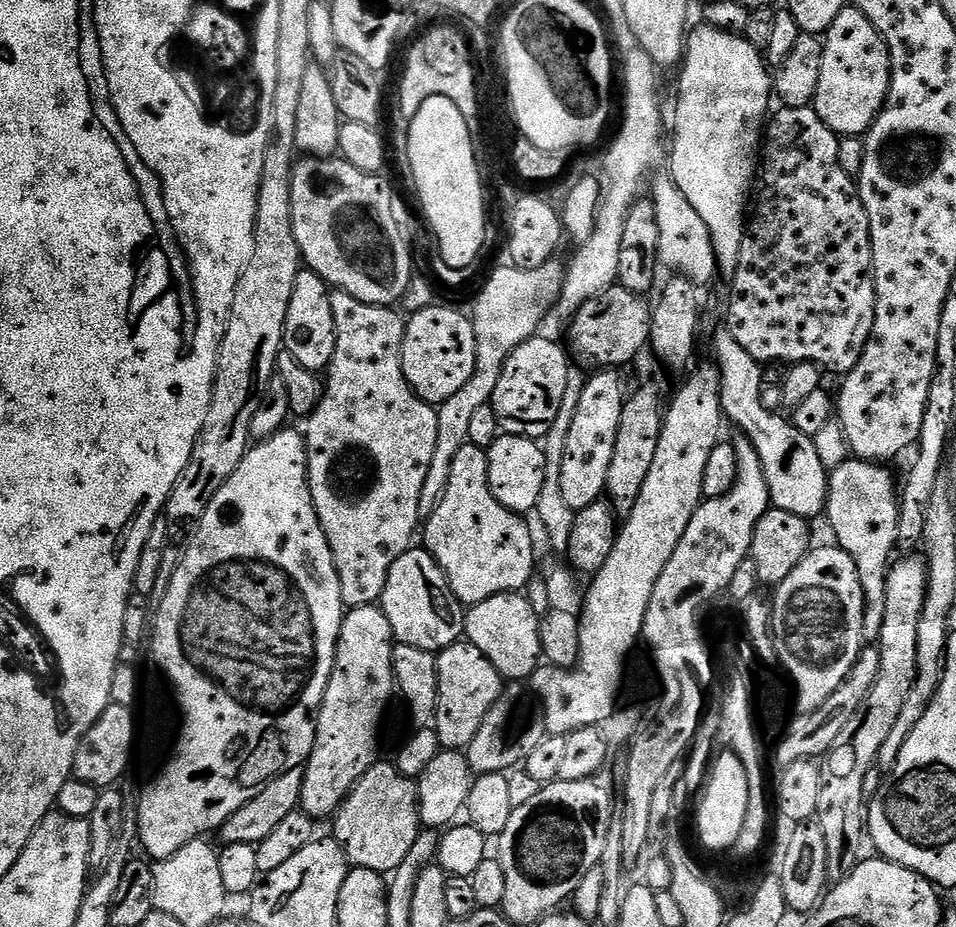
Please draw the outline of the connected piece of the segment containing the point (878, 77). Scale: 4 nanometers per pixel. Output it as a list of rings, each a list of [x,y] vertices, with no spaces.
[[[845,6],[842,14],[834,18],[823,45],[822,74],[818,78],[814,101],[816,113],[837,136],[863,137],[869,126],[876,121],[876,115],[884,107],[884,100],[888,96],[892,73],[888,47],[878,30],[874,30],[870,18],[851,6]]]

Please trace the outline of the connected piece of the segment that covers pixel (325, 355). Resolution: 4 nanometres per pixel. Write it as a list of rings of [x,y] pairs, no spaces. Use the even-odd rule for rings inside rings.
[[[302,270],[294,282],[294,294],[290,294],[290,310],[286,310],[283,351],[294,354],[294,358],[302,362],[306,370],[317,374],[323,373],[334,358],[336,331],[331,297],[330,286],[323,278],[316,272]]]

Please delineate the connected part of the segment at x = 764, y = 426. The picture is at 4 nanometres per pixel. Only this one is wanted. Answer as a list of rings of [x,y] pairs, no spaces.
[[[723,334],[716,340],[716,357],[714,363],[720,373],[720,410],[737,424],[739,431],[758,452],[762,460],[762,470],[766,476],[766,486],[770,490],[771,507],[781,508],[805,518],[813,518],[825,511],[828,503],[829,469],[824,467],[822,458],[818,458],[818,450],[813,437],[802,434],[791,419],[783,420],[775,416],[764,405],[760,397],[761,365],[738,342],[734,342],[731,334]]]

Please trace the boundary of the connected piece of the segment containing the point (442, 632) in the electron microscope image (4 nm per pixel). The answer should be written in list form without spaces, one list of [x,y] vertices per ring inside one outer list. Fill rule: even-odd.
[[[423,547],[409,548],[390,565],[390,574],[378,604],[390,622],[393,637],[406,646],[418,646],[438,654],[464,636],[465,605],[452,592],[438,562]]]

